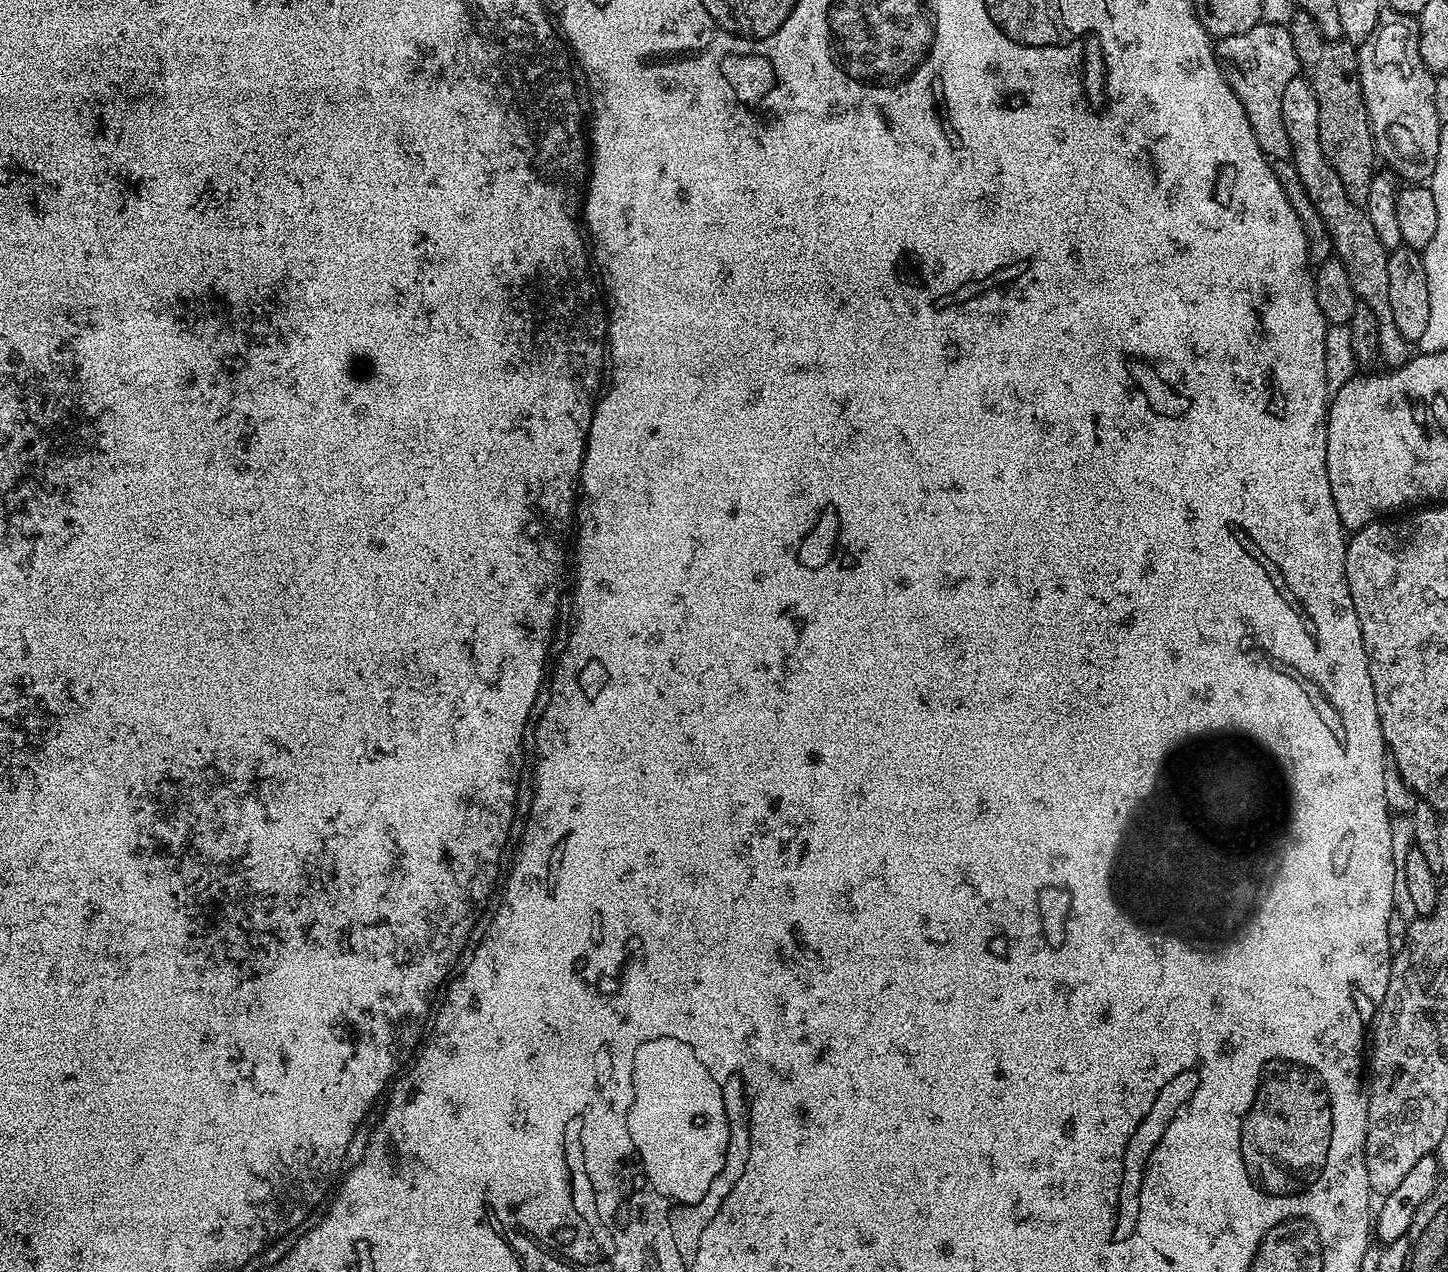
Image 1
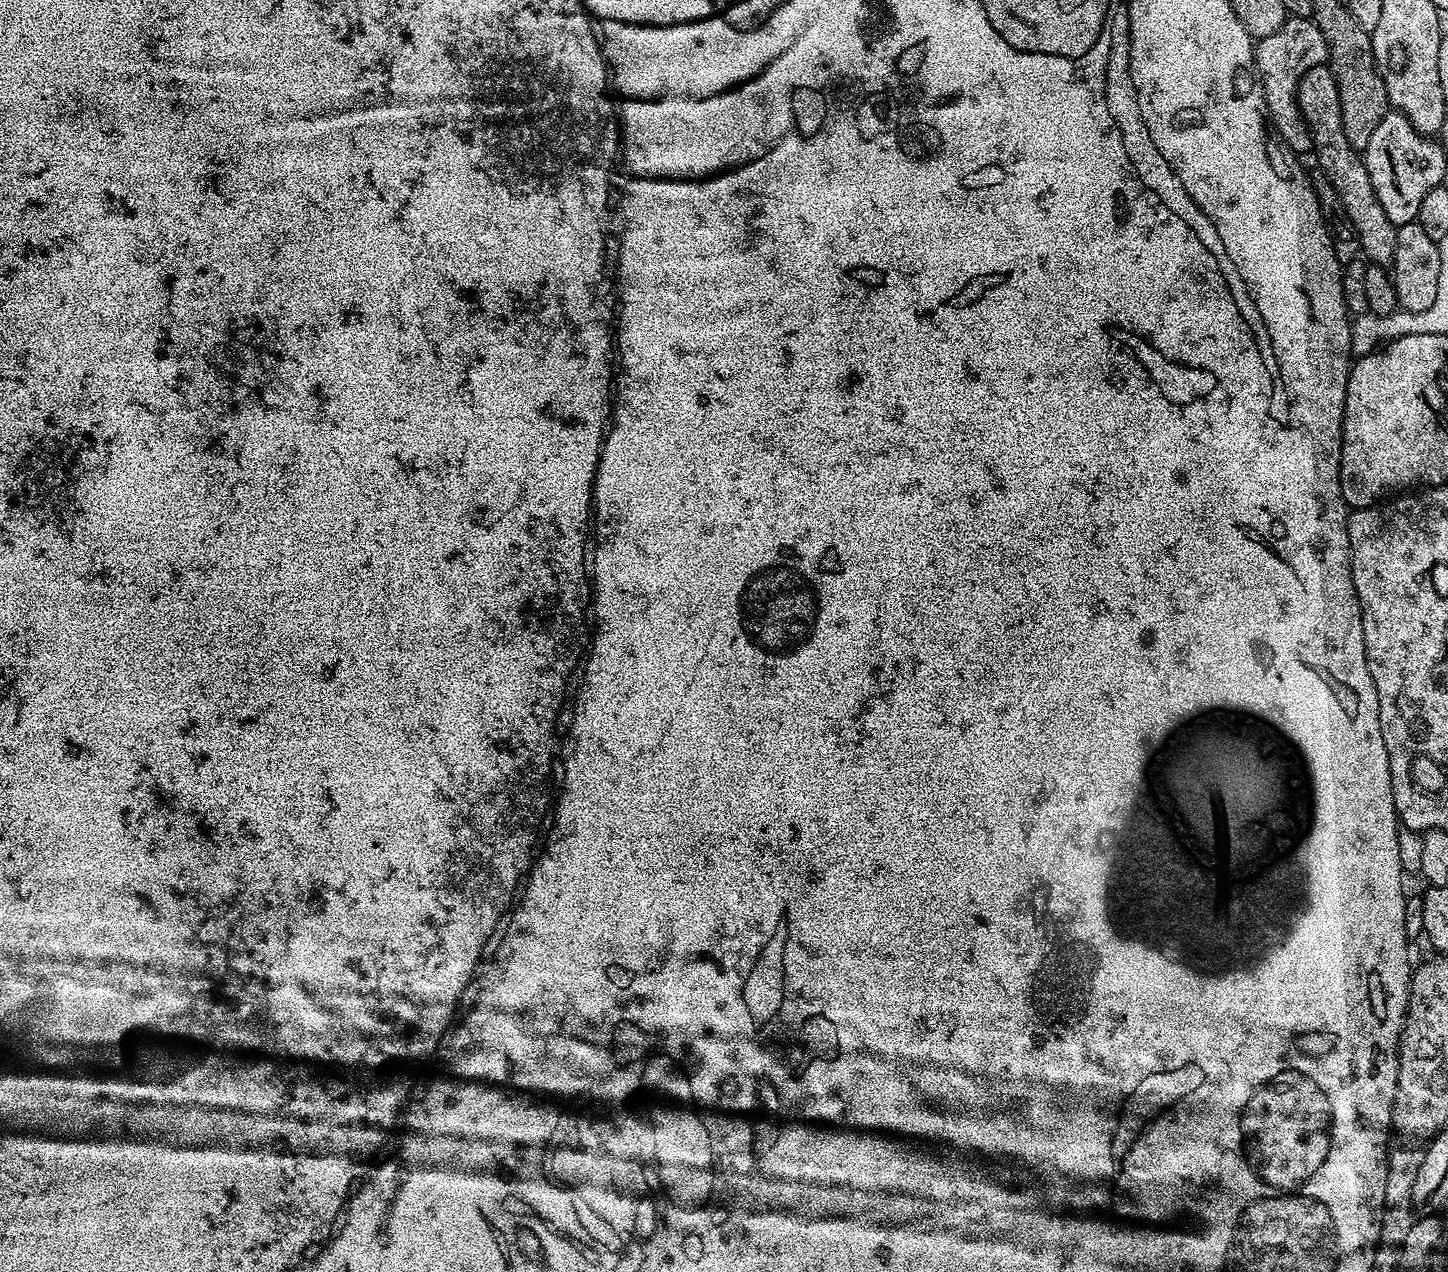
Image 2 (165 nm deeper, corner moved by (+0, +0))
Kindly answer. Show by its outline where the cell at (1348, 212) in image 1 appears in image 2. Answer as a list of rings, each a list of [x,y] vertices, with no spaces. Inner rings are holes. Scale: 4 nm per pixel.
[[[1319,64],[1302,74],[1296,91],[1296,101],[1312,135],[1314,157],[1316,156],[1317,162],[1320,163],[1317,164],[1319,171],[1323,172],[1334,186],[1356,231],[1360,252],[1371,263],[1391,265],[1397,225],[1392,224],[1390,218],[1386,218],[1386,210],[1382,210],[1382,202],[1378,202],[1374,186],[1370,186],[1370,174],[1364,165],[1363,155],[1357,148],[1350,146],[1350,138],[1346,138],[1346,130],[1342,126],[1342,106],[1338,98],[1338,82],[1328,64]]]

